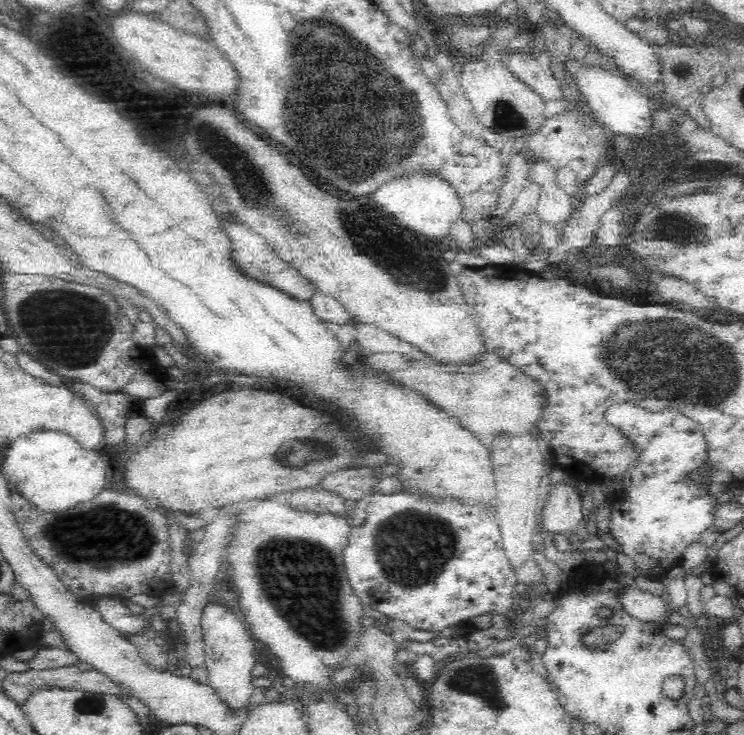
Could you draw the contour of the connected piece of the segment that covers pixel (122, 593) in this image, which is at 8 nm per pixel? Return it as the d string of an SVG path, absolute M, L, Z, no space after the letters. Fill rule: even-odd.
M17 490L10 491L10 506L12 517L24 533L24 539L30 547L30 553L38 557L40 562L52 570L56 579L79 602L93 608L98 598L110 597L118 602L127 601L141 605L149 598L149 593L142 590L142 584L148 582L172 582L174 572L171 564L171 538L168 526L162 526L166 518L158 520L158 512L146 510L146 502L142 497L134 494L118 494L114 490L102 490L94 494L94 498L88 502L76 504L74 508L60 512L44 512L32 501L26 500Z

